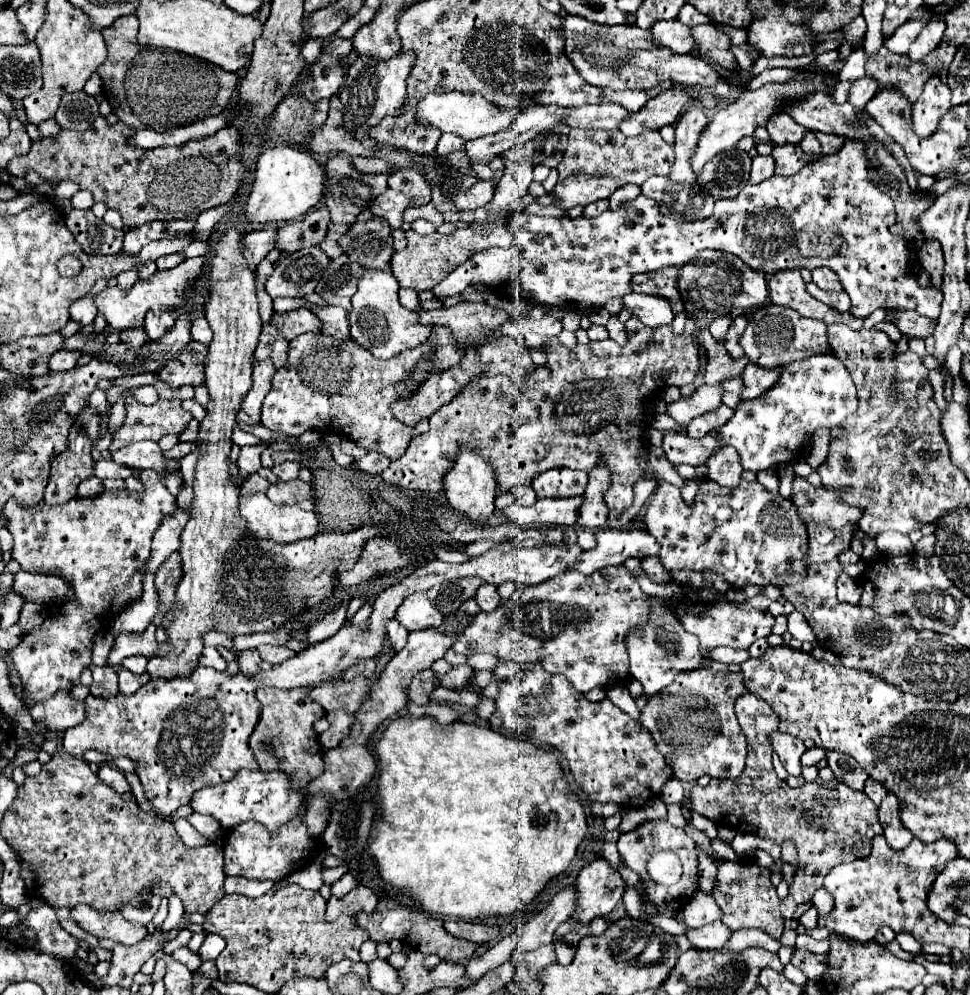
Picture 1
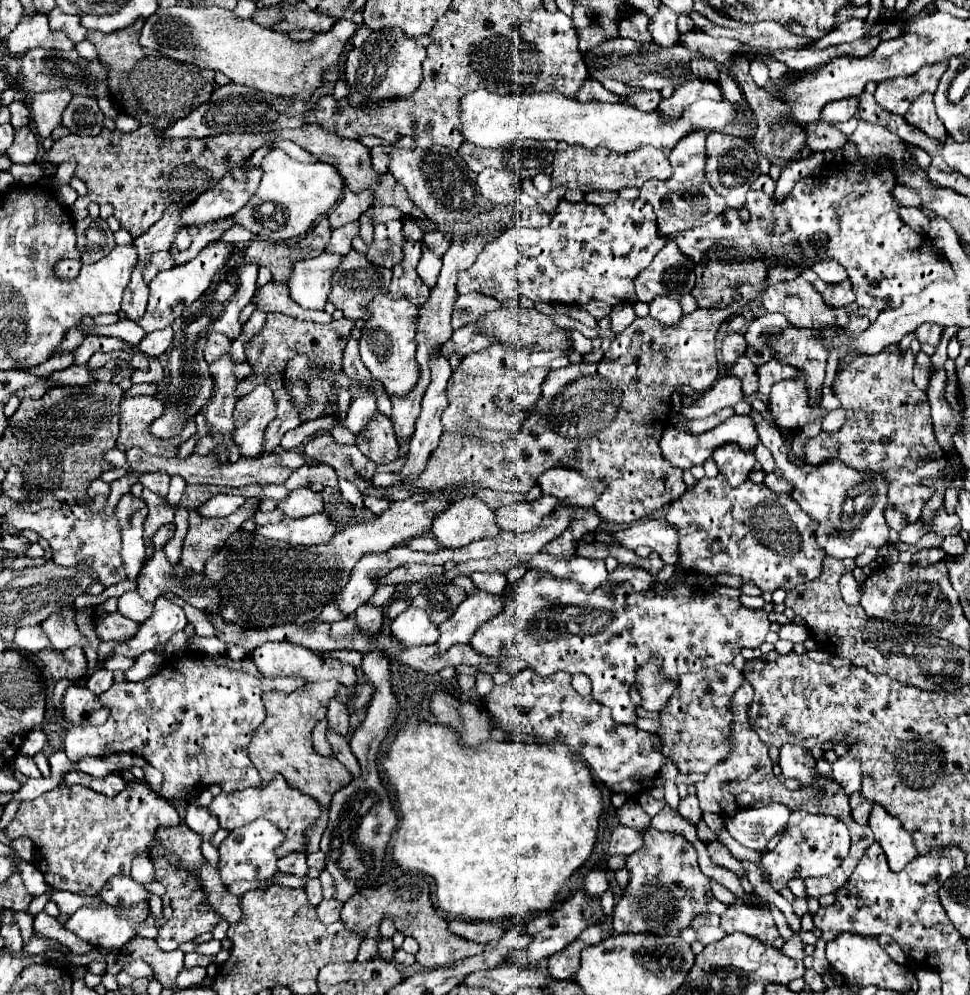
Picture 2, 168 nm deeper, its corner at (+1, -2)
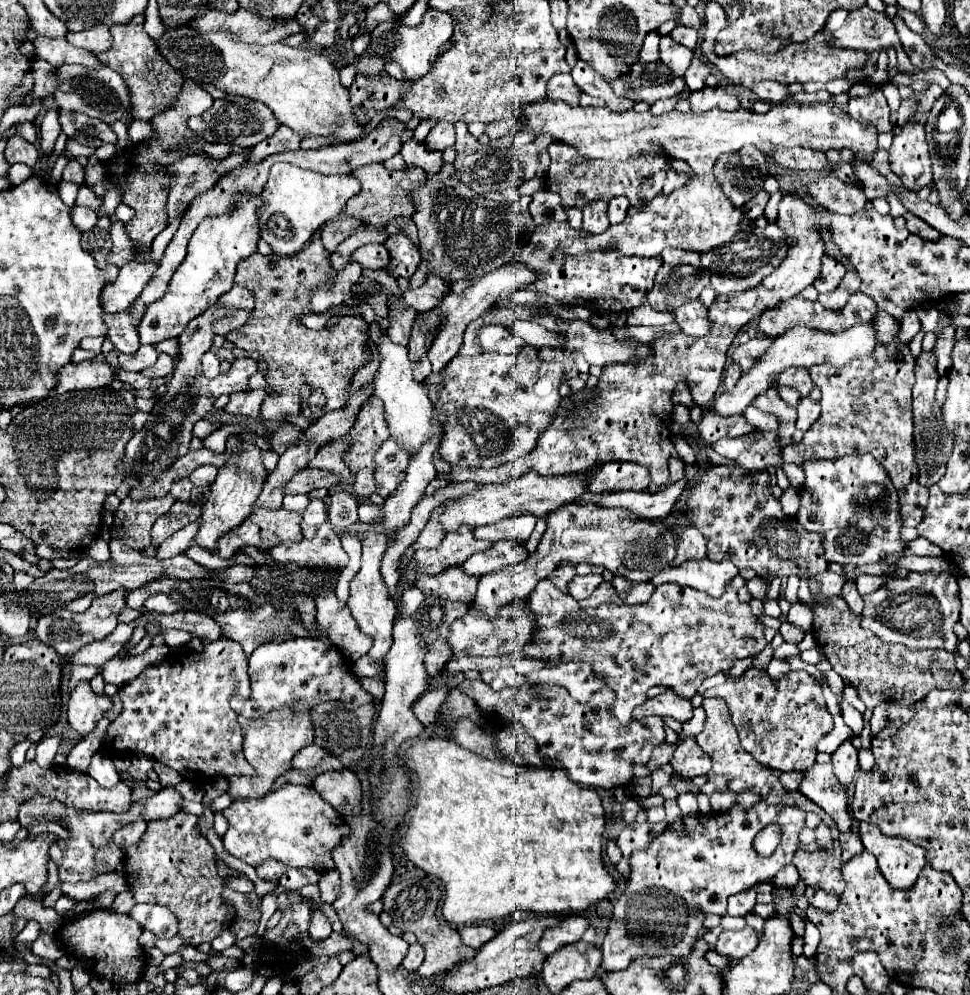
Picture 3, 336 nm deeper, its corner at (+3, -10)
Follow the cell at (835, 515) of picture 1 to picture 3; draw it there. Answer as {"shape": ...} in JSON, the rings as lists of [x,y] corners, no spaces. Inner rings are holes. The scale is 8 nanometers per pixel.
{"shape":[[[848,455],[842,459],[808,459],[804,463],[806,481],[800,489],[800,509],[796,521],[814,533],[822,533],[824,557],[828,563],[866,565],[878,563],[888,553],[904,549],[898,523],[898,495],[884,467],[872,455]]]}

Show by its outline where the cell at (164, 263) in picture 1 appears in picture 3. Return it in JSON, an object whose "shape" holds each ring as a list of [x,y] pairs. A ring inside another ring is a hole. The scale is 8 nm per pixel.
{"shape":[[[166,227],[152,245],[150,261],[128,261],[126,265],[120,267],[120,273],[116,281],[108,287],[104,287],[102,295],[102,309],[104,313],[118,313],[128,309],[142,293],[142,289],[150,283],[152,275],[160,267],[160,259],[164,255],[166,245],[170,243],[172,235],[176,233],[176,227]]]}

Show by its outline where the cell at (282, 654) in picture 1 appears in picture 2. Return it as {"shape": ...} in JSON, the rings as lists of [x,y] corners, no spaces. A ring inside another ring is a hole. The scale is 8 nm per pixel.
{"shape":[[[288,641],[282,643],[264,643],[260,647],[254,649],[252,653],[252,661],[258,665],[260,673],[264,677],[286,677],[286,675],[302,675],[306,681],[324,681],[324,679],[336,679],[342,685],[354,685],[356,683],[356,671],[350,665],[340,663],[338,659],[330,659],[330,657],[320,657],[318,653],[302,647],[302,645],[294,645]]]}

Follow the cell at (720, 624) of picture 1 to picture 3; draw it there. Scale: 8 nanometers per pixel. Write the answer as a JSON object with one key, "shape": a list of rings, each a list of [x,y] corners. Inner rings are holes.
{"shape":[[[542,579],[530,593],[528,605],[538,617],[538,633],[524,647],[524,657],[544,661],[548,667],[558,667],[568,661],[588,663],[594,675],[616,693],[614,705],[610,705],[610,713],[620,721],[622,727],[632,723],[632,711],[646,701],[648,689],[662,687],[674,691],[678,697],[692,699],[704,679],[716,673],[726,673],[736,659],[756,655],[766,647],[764,625],[760,625],[758,617],[752,615],[748,605],[738,601],[738,593],[732,587],[726,587],[726,595],[720,599],[712,599],[706,593],[694,591],[690,587],[664,583],[656,587],[654,595],[642,605],[604,603],[592,609],[582,607],[576,599],[564,595],[558,587],[548,583],[548,579]]]}

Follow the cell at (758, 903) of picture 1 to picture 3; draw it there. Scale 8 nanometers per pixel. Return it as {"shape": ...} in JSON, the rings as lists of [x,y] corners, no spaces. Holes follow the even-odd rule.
{"shape":[[[744,927],[740,931],[722,931],[716,943],[716,951],[724,957],[740,957],[748,955],[748,951],[754,951],[758,941],[758,933],[752,927]]]}

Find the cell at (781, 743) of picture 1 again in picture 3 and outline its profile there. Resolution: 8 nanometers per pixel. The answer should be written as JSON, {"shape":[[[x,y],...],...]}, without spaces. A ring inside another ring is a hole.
{"shape":[[[814,763],[814,769],[804,771],[798,791],[820,805],[834,819],[840,831],[848,831],[852,827],[852,819],[848,815],[848,789],[844,789],[834,777],[832,765]]]}

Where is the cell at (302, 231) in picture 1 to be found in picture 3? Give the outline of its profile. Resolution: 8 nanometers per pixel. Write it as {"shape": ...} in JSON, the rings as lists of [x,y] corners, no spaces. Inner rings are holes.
{"shape":[[[320,239],[310,241],[302,251],[290,257],[264,257],[260,253],[250,255],[248,261],[240,263],[236,271],[236,283],[256,293],[256,305],[250,321],[226,335],[226,339],[238,349],[258,351],[262,355],[268,365],[266,383],[272,389],[300,389],[300,385],[308,385],[314,391],[322,391],[326,395],[322,413],[344,407],[352,373],[370,359],[370,341],[366,335],[368,323],[364,319],[344,317],[336,327],[317,331],[306,329],[294,319],[298,313],[310,313],[308,291],[312,291],[316,283],[332,279],[334,273],[336,271],[330,265],[330,253],[324,249]]]}

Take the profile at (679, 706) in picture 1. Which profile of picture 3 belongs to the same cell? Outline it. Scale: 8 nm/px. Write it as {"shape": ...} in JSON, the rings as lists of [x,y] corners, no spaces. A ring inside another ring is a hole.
{"shape":[[[686,737],[676,743],[676,751],[672,755],[670,765],[674,767],[676,775],[680,775],[684,779],[692,779],[696,775],[706,775],[710,771],[712,761],[698,747],[694,737]]]}

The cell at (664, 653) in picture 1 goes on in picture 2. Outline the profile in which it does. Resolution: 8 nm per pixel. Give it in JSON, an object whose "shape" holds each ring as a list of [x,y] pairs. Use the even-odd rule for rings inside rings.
{"shape":[[[650,661],[648,665],[640,667],[638,677],[636,677],[636,685],[642,695],[640,705],[646,711],[656,711],[656,713],[664,709],[664,705],[670,701],[670,695],[678,689],[676,683],[670,683],[668,679],[662,679],[658,675],[656,661]]]}

